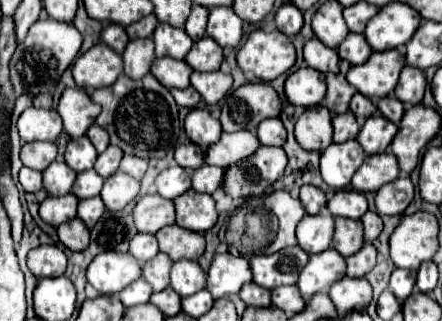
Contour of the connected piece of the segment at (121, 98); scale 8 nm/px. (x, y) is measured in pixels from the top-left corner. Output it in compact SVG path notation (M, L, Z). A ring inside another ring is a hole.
M122 73L114 85L96 89L92 93L92 101L102 107L96 123L108 131L110 145L120 147L124 153L152 159L166 157L170 151L176 149L180 135L178 105L172 99L170 91L154 75L148 73L144 79L134 81Z

